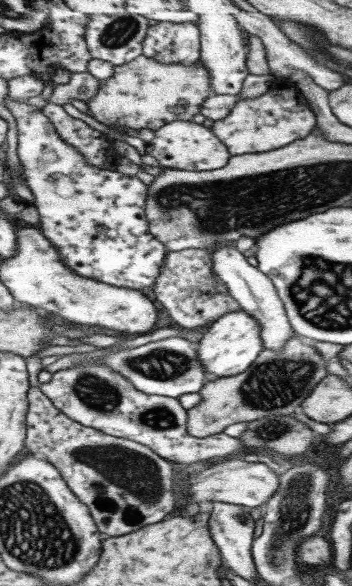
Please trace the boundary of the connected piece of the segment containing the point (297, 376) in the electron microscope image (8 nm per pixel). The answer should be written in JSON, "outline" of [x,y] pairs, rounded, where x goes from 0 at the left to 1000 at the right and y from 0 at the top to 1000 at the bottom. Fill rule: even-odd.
{"outline":[[[847,573],[824,575],[801,599],[750,594],[699,633],[676,637],[676,640],[653,640],[653,643],[597,647],[588,655],[580,655],[565,667],[574,683],[531,701],[534,739],[545,746],[585,747],[631,739],[642,729],[665,725],[665,722],[716,720],[767,708],[835,708],[838,698],[858,691],[892,659],[929,642],[926,618],[932,614],[909,606],[901,592],[869,587]]]}

